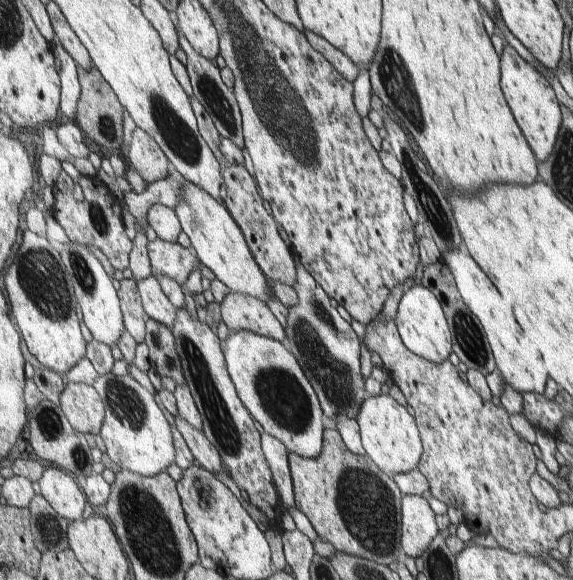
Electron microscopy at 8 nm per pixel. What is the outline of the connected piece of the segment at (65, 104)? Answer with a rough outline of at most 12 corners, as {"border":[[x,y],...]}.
{"border":[[62,45],[60,111],[75,121],[82,96],[79,65]]}

